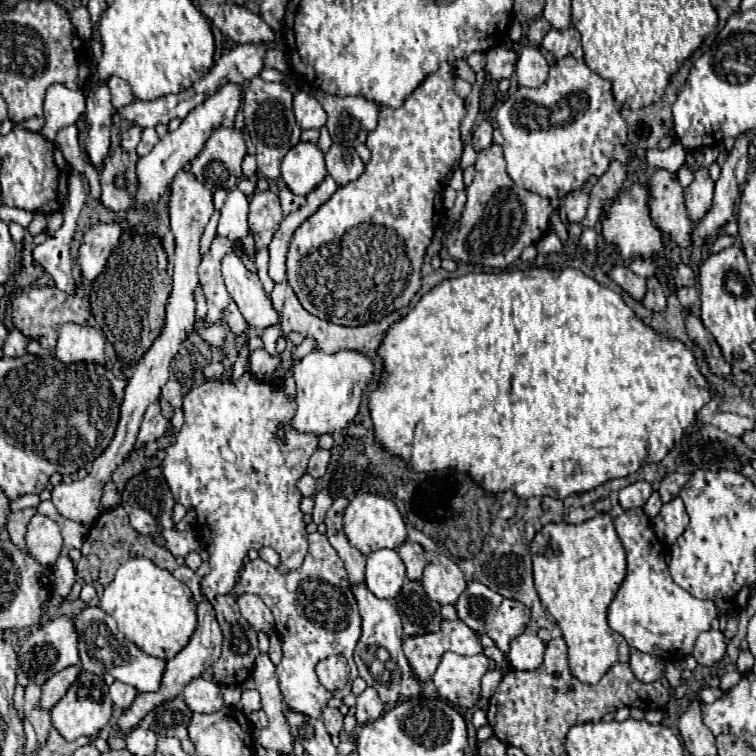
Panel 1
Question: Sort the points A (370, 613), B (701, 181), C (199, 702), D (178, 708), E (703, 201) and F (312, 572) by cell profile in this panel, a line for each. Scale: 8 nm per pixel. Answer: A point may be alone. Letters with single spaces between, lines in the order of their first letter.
A
B E
C
D
F

